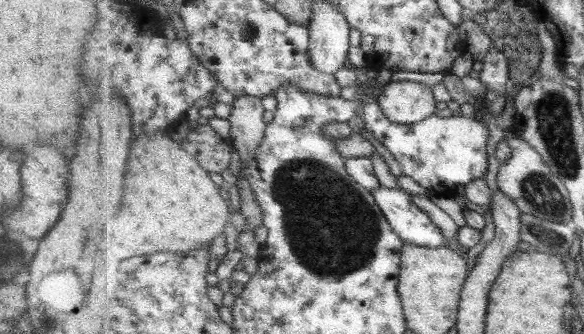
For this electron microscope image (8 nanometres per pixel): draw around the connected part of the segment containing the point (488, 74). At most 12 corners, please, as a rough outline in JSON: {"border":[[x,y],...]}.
{"border":[[495,47],[483,62],[480,80],[506,96],[509,59]]}

